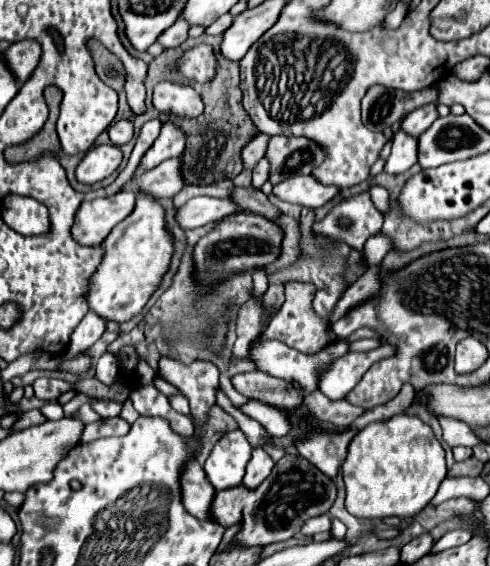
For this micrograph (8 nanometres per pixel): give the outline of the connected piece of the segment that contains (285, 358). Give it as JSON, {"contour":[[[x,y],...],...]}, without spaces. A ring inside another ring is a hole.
{"contour":[[[259,334],[259,338],[255,338],[249,346],[249,360],[255,364],[257,370],[275,376],[275,378],[283,378],[285,382],[289,382],[303,398],[311,392],[317,390],[317,376],[319,370],[327,364],[331,364],[333,360],[337,360],[339,356],[347,354],[347,342],[335,342],[325,346],[323,350],[315,352],[315,354],[305,354],[305,352],[297,352],[295,348],[289,348],[287,344],[281,344],[279,340],[265,340],[263,334]]]}

